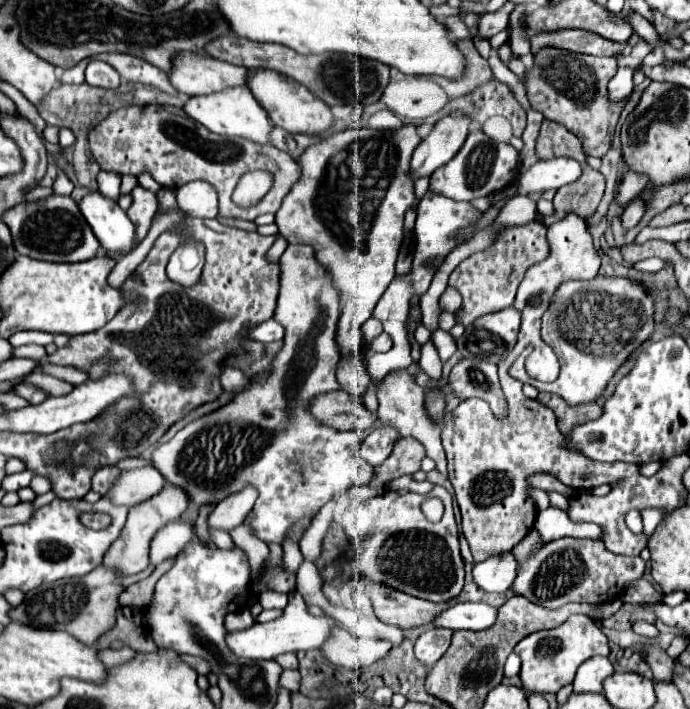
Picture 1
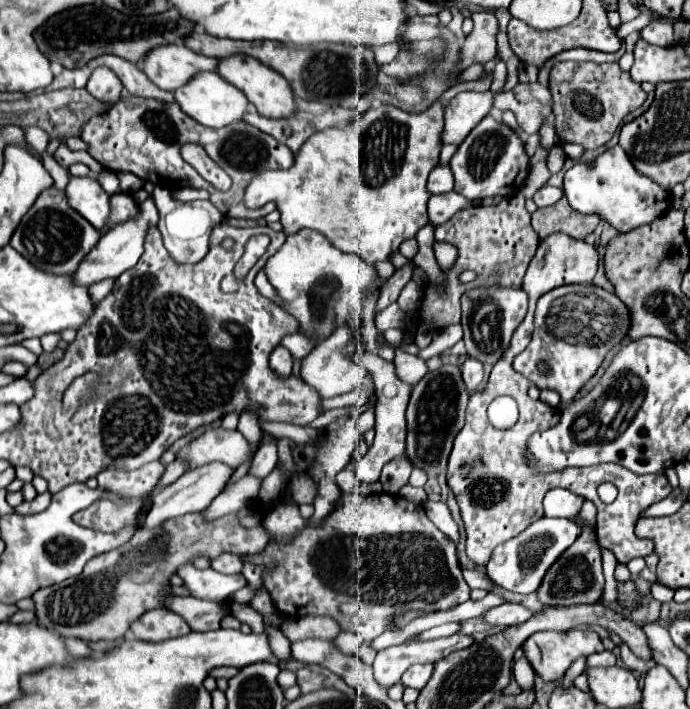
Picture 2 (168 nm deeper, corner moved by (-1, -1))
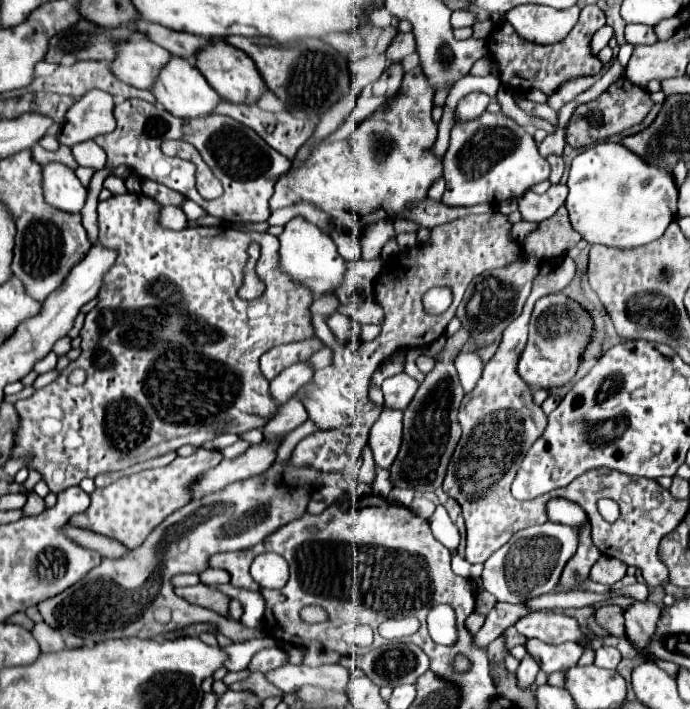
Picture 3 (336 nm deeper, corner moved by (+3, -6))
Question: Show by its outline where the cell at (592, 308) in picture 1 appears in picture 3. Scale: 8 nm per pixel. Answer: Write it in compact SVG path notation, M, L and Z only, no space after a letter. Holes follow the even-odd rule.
M564 293L542 297L532 311L528 345L518 361L518 373L530 387L536 389L556 389L564 387L578 371L582 355L590 345L594 335L594 321L590 313L574 299Z

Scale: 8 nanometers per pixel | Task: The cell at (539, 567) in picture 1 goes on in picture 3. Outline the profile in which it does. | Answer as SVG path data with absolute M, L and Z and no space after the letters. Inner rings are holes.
M590 521L584 523L584 527L578 527L578 551L574 557L566 563L558 587L566 591L574 591L580 587L584 581L588 581L588 573L592 565L600 559L600 551L594 547L591 537Z

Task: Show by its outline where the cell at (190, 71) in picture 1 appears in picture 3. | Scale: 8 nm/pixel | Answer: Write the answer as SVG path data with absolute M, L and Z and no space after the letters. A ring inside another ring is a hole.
M140 37L120 43L118 57L112 61L112 73L136 89L152 89L170 59L172 55L164 47Z

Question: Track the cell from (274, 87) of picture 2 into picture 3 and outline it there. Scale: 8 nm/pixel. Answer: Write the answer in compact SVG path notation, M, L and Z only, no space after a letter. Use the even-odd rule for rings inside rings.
M214 39L212 45L202 49L196 55L196 67L206 77L206 81L218 91L218 95L230 103L238 105L254 105L266 91L266 83L260 77L254 61L240 49L232 49L232 45L224 43L222 39Z

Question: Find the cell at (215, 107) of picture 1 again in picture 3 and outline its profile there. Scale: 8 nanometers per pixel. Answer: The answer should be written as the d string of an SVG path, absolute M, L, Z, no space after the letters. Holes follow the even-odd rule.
M172 57L170 63L162 69L156 87L152 91L156 95L156 101L170 111L174 117L182 117L182 119L192 119L192 117L206 117L212 115L214 109L220 105L222 97L208 85L208 81L204 79L204 75L186 59L180 57Z

